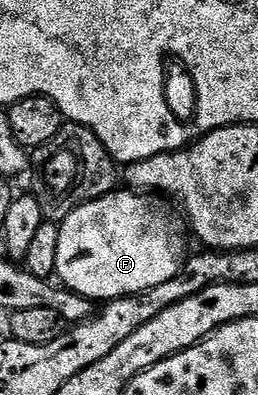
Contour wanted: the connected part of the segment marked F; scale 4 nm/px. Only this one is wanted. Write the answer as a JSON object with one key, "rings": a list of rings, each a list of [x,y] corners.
{"rings":[[[130,188],[116,189],[104,198],[78,206],[69,212],[66,222],[59,223],[55,274],[67,289],[92,300],[124,298],[126,294],[136,294],[145,288],[157,288],[157,284],[173,280],[185,261],[188,250],[183,230],[185,234],[184,215],[166,197]]]}

